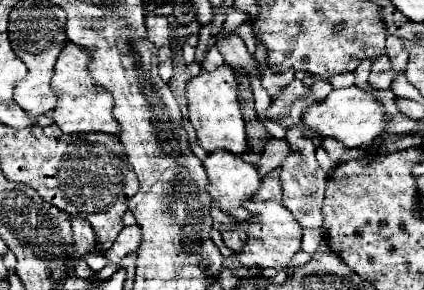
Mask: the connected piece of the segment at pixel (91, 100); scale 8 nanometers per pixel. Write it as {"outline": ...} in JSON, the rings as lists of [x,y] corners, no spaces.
{"outline":[[[69,43],[55,65],[53,75],[53,89],[59,95],[59,103],[53,109],[55,125],[65,133],[89,133],[89,131],[103,131],[111,135],[119,135],[119,125],[113,119],[113,95],[103,89],[101,85],[93,85],[93,77],[89,71],[91,57],[89,53],[75,43]]]}

